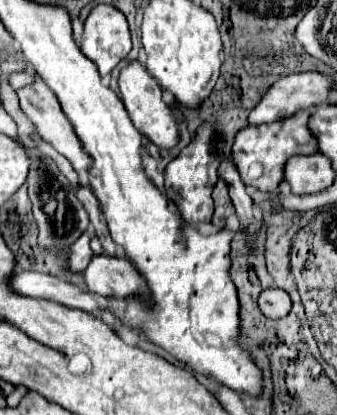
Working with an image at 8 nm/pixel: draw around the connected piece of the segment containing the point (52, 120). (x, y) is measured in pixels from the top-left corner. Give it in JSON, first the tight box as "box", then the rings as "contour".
{"box":[16,77,90,171],"contour":[[[38,77],[36,83],[32,87],[22,87],[16,91],[18,99],[20,99],[20,107],[22,111],[30,117],[30,121],[36,125],[36,131],[38,135],[50,143],[58,153],[62,153],[74,167],[74,171],[88,171],[90,167],[90,155],[82,149],[82,143],[78,141],[78,135],[74,133],[74,127],[70,125],[68,117],[62,113],[62,107],[56,99],[56,95],[44,85],[44,81]]]}

